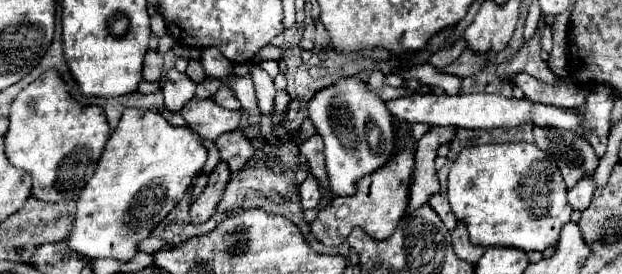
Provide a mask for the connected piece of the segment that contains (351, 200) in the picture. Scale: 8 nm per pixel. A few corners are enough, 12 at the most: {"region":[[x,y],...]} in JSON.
{"region":[[409,128],[399,152],[365,176],[355,196],[335,198],[311,224],[321,244],[353,228],[373,240],[395,232],[415,164]]}

